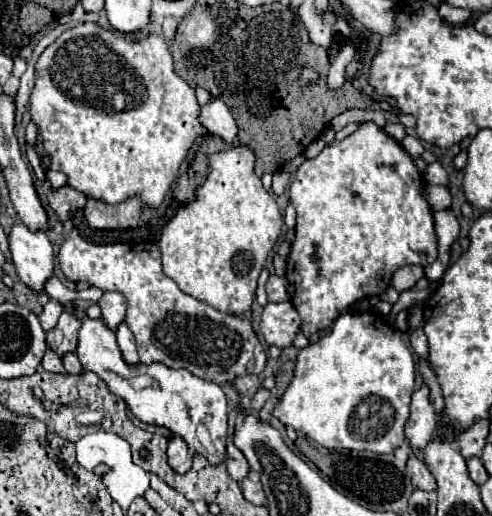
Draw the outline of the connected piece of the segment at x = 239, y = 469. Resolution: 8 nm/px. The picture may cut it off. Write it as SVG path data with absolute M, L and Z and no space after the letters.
M228 442L226 446L226 468L234 482L240 482L250 472L246 456L234 446L234 442Z

